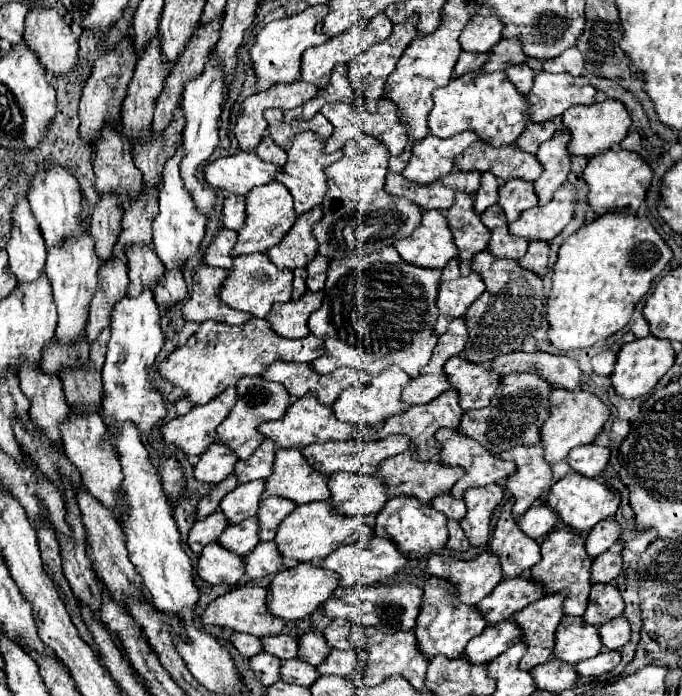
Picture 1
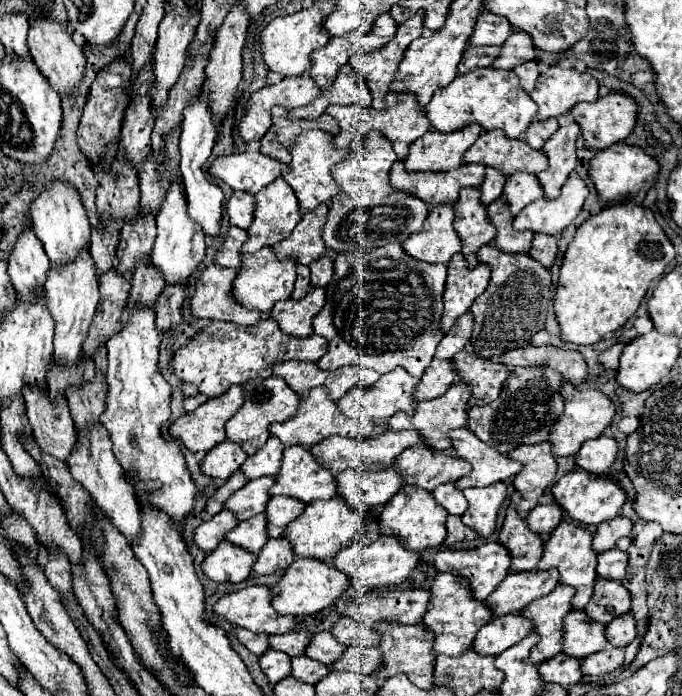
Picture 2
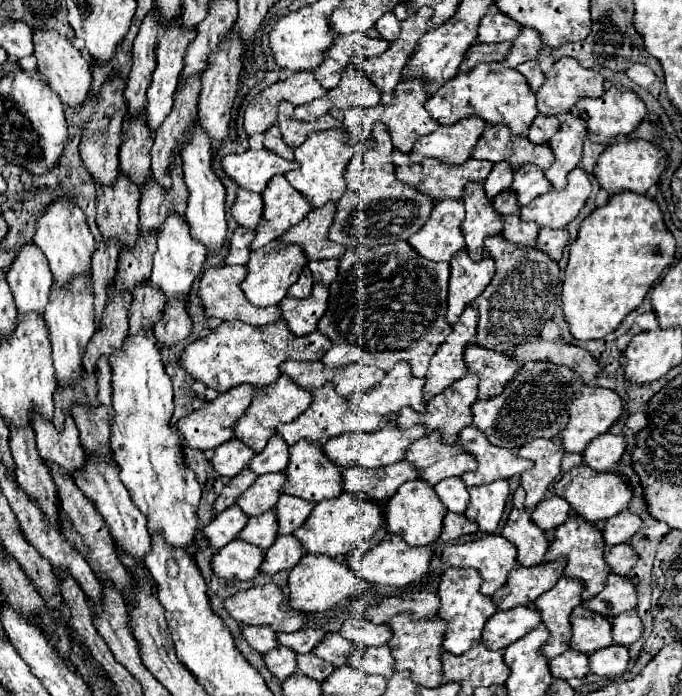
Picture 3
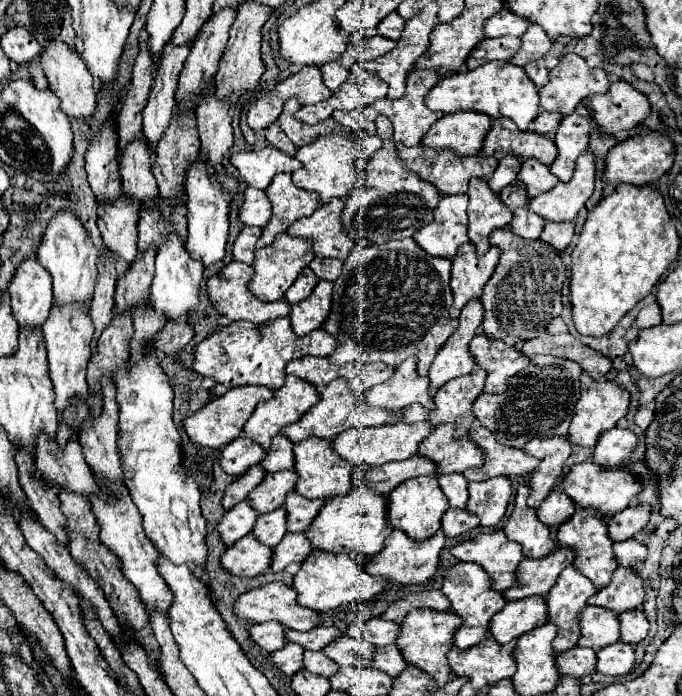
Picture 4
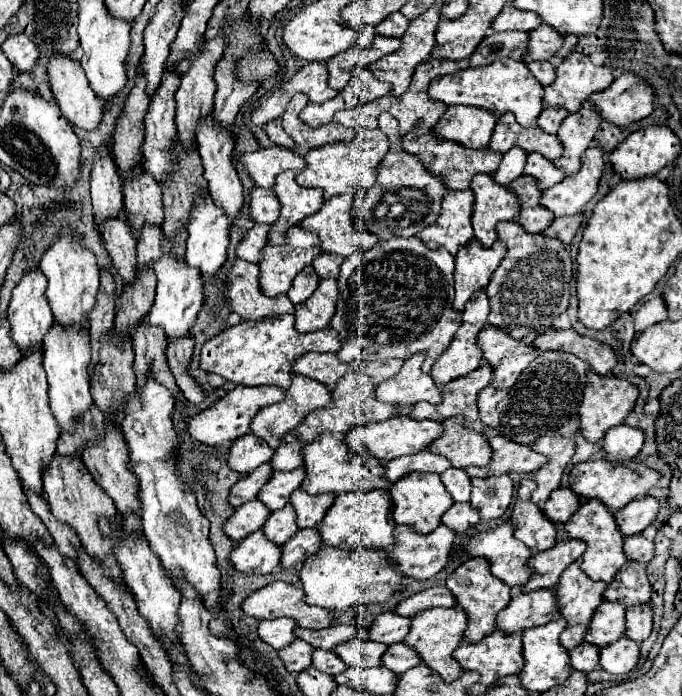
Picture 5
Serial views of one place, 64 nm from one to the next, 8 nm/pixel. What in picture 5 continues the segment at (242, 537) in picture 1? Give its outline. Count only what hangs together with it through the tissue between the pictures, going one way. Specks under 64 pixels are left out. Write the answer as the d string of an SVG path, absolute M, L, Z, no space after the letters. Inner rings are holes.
M286 504L282 510L276 510L270 514L270 518L266 520L266 524L262 526L264 534L268 540L272 540L274 544L284 544L292 534L298 532L296 528L296 512L292 508L292 504Z

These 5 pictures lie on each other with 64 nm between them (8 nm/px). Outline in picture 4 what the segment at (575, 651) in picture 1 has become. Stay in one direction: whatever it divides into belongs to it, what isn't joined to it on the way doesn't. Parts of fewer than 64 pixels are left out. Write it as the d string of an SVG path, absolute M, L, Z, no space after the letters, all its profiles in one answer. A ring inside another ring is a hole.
M586 606L580 614L580 632L578 646L588 646L598 652L620 640L620 614L600 606Z

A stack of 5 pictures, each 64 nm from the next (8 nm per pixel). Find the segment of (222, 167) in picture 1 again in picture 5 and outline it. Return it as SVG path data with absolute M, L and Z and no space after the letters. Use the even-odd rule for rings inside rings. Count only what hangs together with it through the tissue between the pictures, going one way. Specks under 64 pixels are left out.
M280 146L242 154L240 160L250 172L250 176L254 178L254 182L262 188L274 188L276 176L284 170L300 172L302 168L306 168L306 160L300 154L288 148L280 148Z

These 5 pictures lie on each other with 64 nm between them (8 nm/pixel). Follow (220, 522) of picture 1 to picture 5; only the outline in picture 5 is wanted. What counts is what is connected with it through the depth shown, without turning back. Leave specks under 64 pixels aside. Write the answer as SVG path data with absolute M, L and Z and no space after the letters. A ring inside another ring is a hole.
M250 500L248 504L242 504L236 508L236 512L224 524L224 530L232 540L240 542L244 540L244 536L262 528L264 520L268 520L270 514L272 512L266 504L260 504L260 500Z

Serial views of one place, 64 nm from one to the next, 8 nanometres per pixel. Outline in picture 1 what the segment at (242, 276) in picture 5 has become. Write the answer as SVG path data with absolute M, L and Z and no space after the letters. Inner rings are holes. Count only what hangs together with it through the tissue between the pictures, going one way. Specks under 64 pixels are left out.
M198 266L194 272L194 286L190 298L182 306L182 314L186 320L206 322L206 320L220 320L226 324L246 324L248 318L254 318L248 312L240 312L236 308L228 308L218 294L228 278L228 270L212 268L212 266Z

